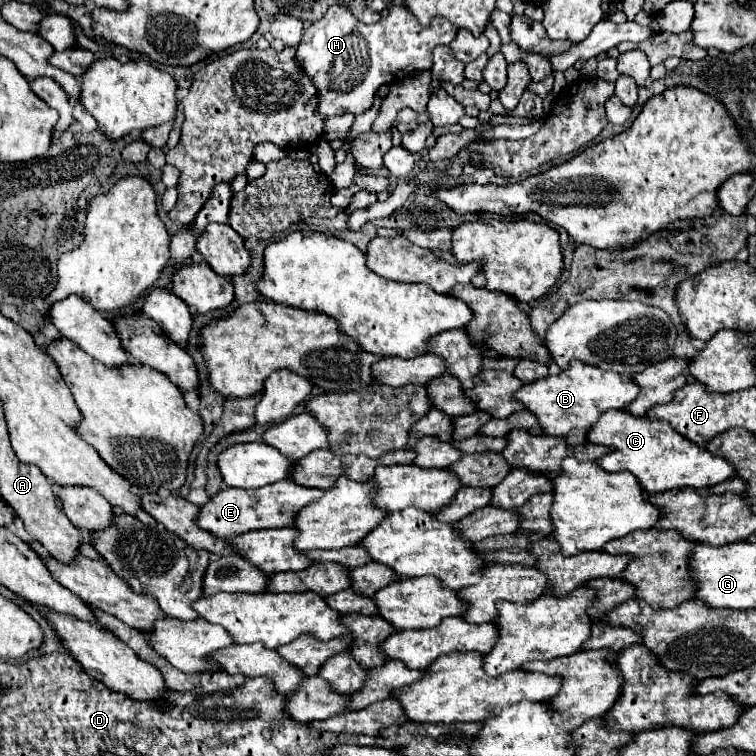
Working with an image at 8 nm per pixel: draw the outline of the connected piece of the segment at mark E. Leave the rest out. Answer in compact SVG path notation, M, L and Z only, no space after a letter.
M292 479L276 481L264 485L260 489L222 489L216 497L212 497L198 515L198 525L220 539L234 539L234 535L244 535L246 531L268 529L268 527L286 527L294 523L294 515L306 505L322 495L322 489L302 487L292 483Z

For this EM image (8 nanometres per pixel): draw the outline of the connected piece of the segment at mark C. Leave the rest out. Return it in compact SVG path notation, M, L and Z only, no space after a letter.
M606 411L600 421L588 431L588 441L608 445L614 451L598 459L606 471L630 471L648 493L660 493L680 487L714 487L734 477L734 465L720 455L708 455L706 447L690 443L678 435L662 419L646 419L646 415L630 415L628 411Z

